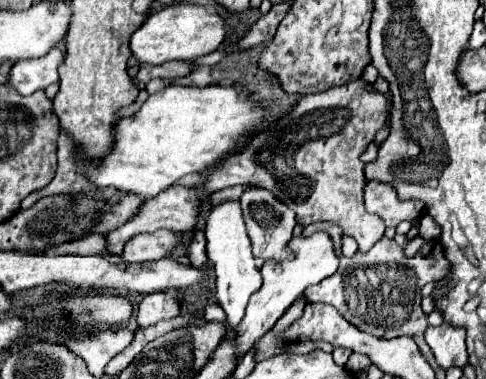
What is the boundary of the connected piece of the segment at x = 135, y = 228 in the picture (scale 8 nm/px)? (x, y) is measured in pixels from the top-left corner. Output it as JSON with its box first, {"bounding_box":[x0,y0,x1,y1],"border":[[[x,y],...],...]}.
{"bounding_box":[105,188,199,256],"border":[[[167,188],[165,192],[159,192],[157,196],[145,200],[145,204],[141,204],[141,208],[133,214],[133,218],[129,218],[121,228],[115,228],[113,232],[105,234],[107,240],[107,254],[117,256],[121,254],[123,246],[127,240],[131,240],[133,236],[141,234],[141,232],[155,232],[159,228],[171,230],[171,232],[187,232],[193,230],[197,226],[197,216],[199,216],[199,192],[191,190],[191,188]]]}

